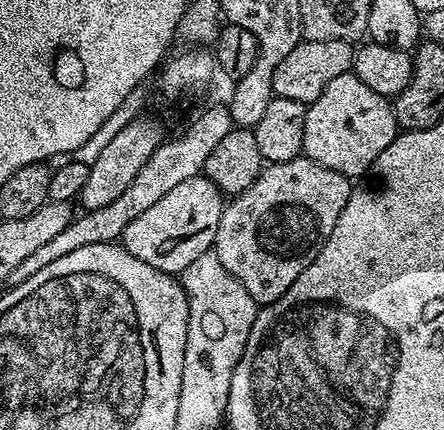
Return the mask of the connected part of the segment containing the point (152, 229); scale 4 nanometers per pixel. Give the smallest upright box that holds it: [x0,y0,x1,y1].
[122,176,226,276]

